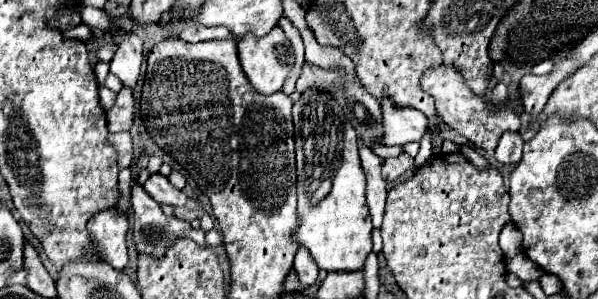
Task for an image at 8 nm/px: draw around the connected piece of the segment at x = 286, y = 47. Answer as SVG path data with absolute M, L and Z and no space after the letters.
M274 27L266 37L244 35L244 39L238 39L238 55L240 55L240 63L242 63L242 69L248 77L248 81L262 95L278 93L282 89L284 79L288 77L288 73L294 67L292 45L280 27Z

